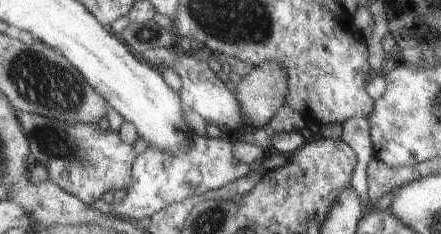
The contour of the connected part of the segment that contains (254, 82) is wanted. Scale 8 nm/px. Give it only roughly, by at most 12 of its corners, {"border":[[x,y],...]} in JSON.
{"border":[[263,62],[235,83],[243,126],[261,128],[284,103],[287,74]]}

